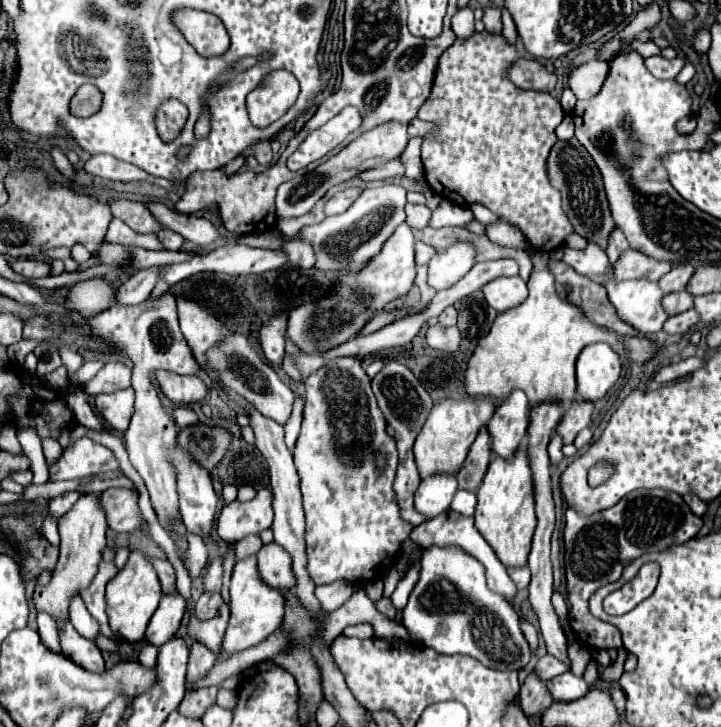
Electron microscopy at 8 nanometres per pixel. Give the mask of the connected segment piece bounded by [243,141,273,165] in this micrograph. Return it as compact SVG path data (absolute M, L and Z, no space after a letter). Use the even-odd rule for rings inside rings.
M269 141L257 143L255 149L243 153L243 157L249 157L249 155L255 155L261 165L271 165L271 161L273 161L273 153L271 153L271 147L269 147Z

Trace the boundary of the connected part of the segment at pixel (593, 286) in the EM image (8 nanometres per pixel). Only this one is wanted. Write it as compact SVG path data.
M551 261L549 267L557 277L559 295L577 303L593 323L617 331L621 335L643 335L635 327L629 327L625 325L625 321L619 319L619 315L613 311L613 305L609 305L609 297L603 285L583 275L577 275L577 271L573 271L573 267L569 267L567 263Z

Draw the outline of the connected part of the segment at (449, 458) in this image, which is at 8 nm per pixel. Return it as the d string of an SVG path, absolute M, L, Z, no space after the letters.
M441 399L433 405L421 433L417 435L415 443L415 461L419 467L421 477L433 473L447 473L455 475L461 463L467 457L471 443L475 441L479 429L487 425L495 411L495 405L489 399Z

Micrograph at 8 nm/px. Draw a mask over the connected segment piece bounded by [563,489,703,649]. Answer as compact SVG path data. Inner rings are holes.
M639 489L617 505L599 511L595 515L601 521L593 521L593 515L581 515L573 509L565 513L565 577L567 577L567 597L571 603L571 629L575 631L577 639L593 649L621 649L621 635L617 627L597 619L589 611L591 595L605 583L613 583L619 573L637 557L645 553L661 553L669 547L677 545L677 541L693 539L703 521L701 517L693 515L693 511L685 505L681 495L665 489Z

